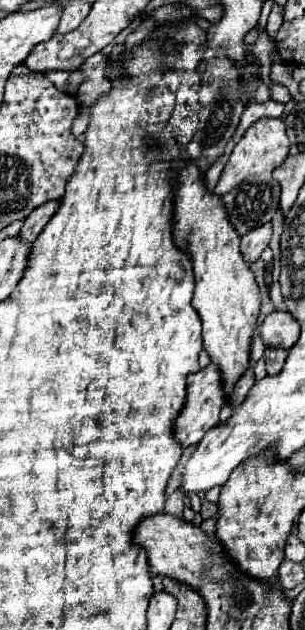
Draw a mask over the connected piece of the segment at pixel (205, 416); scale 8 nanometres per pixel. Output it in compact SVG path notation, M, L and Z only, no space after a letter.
M210 364L208 368L200 370L196 374L190 374L188 382L186 382L184 408L174 424L178 444L182 444L182 448L190 448L190 446L198 444L204 438L204 432L208 432L208 428L214 428L218 424L218 416L220 416L220 410L224 404L226 404L224 402L224 386L220 380L220 372L214 364Z

